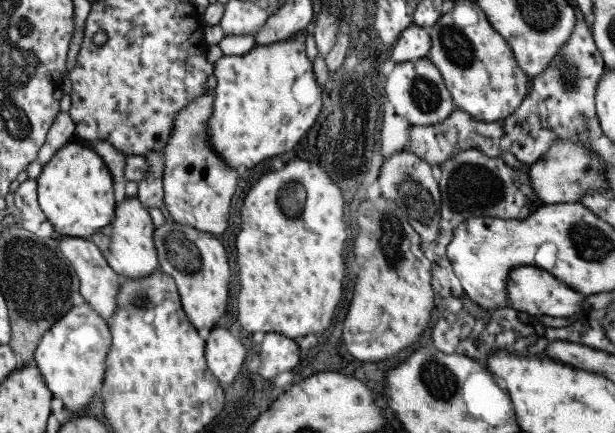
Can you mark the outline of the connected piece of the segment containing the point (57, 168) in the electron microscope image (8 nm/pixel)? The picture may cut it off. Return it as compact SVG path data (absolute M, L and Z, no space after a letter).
M74 142L57 149L35 178L37 204L51 223L54 236L85 238L114 219L114 183L102 159L90 147Z

